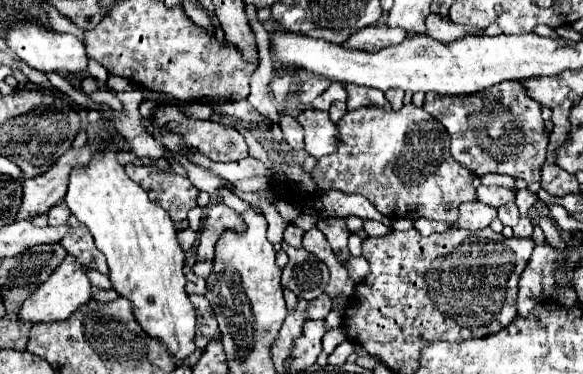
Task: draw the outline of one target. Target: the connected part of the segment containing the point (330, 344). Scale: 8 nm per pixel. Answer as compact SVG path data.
M335 328L335 330L329 330L325 336L323 336L323 350L327 354L331 354L335 350L337 344L341 344L345 340L345 330L343 328Z

